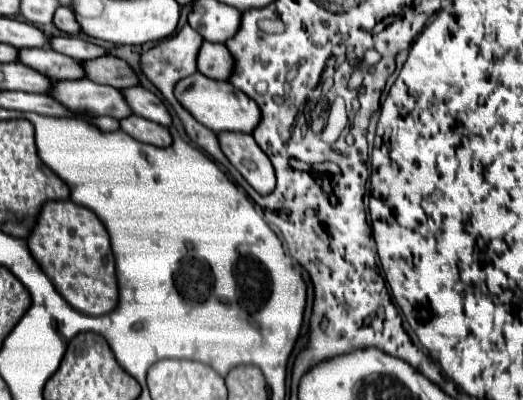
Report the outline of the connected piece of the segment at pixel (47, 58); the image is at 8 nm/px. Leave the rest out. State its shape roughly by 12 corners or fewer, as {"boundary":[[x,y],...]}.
{"boundary":[[48,47],[20,49],[18,63],[50,79],[82,79],[76,59]]}

